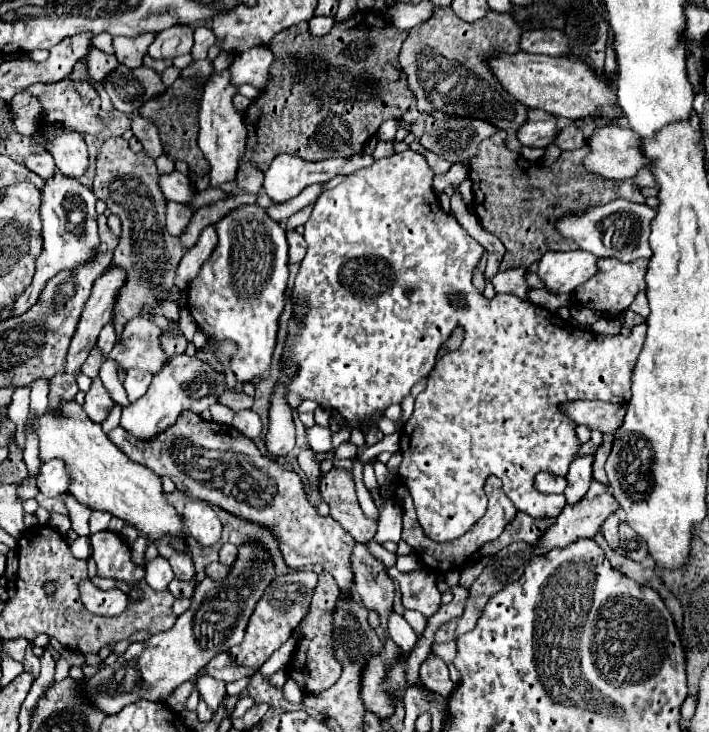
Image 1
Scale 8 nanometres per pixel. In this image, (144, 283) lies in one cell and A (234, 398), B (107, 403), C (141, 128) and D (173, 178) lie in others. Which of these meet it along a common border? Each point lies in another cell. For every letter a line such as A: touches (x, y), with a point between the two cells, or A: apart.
A: apart
B: apart
C: touches (148, 154)
D: touches (159, 186)

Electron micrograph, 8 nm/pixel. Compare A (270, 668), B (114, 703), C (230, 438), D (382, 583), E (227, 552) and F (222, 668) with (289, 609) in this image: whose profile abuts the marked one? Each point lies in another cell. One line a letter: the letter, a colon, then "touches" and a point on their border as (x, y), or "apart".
A: touches (274, 651)
B: touches (252, 614)
C: touches (302, 568)
D: apart
E: apart
F: touches (239, 664)

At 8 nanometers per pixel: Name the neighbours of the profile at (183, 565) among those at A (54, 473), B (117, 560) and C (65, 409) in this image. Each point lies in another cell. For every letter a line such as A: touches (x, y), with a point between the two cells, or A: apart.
A: apart
B: apart
C: touches (175, 548)

